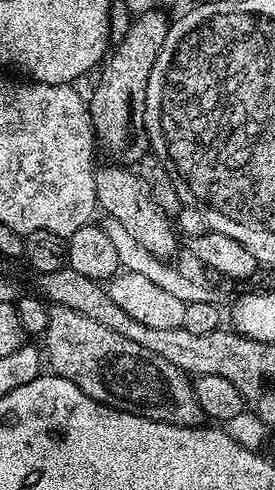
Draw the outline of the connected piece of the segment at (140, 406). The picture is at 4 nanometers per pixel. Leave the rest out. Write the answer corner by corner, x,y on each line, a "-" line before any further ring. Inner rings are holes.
59,304
49,309
44,333
44,360
55,376
68,378
88,398
109,408
128,414
155,420
157,424
179,424
185,428
197,428
204,417
200,402
194,396
192,380
187,373
172,366
164,358
136,346
132,338
92,322
76,310
68,310

